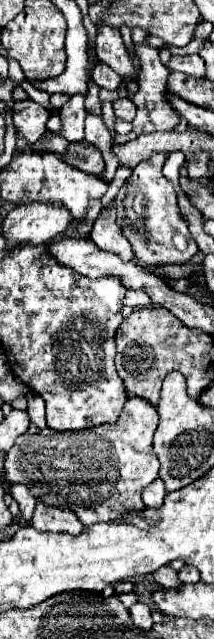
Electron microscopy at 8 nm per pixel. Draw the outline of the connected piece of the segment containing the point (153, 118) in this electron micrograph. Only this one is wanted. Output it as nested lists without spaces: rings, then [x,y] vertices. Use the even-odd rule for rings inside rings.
[[[146,42],[136,44],[136,54],[140,58],[140,64],[144,64],[144,68],[140,68],[138,72],[138,91],[130,95],[127,87],[114,91],[100,88],[99,98],[102,102],[113,102],[119,98],[128,98],[137,106],[137,116],[132,122],[134,132],[136,134],[148,134],[148,132],[166,132],[166,130],[174,130],[174,126],[180,122],[180,116],[176,114],[176,110],[168,104],[166,98],[166,78],[170,74],[170,70],[160,62],[158,58],[158,48],[148,46]]]

